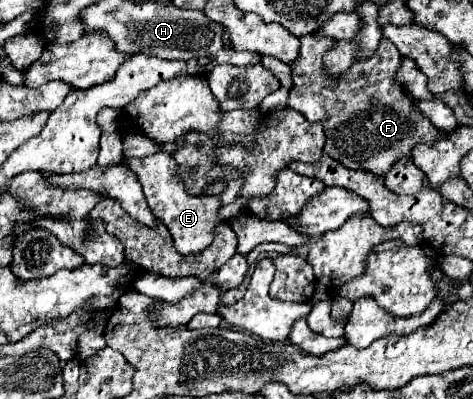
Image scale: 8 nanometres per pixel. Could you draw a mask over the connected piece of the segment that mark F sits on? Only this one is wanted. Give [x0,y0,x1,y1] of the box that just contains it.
[288,34,444,176]

